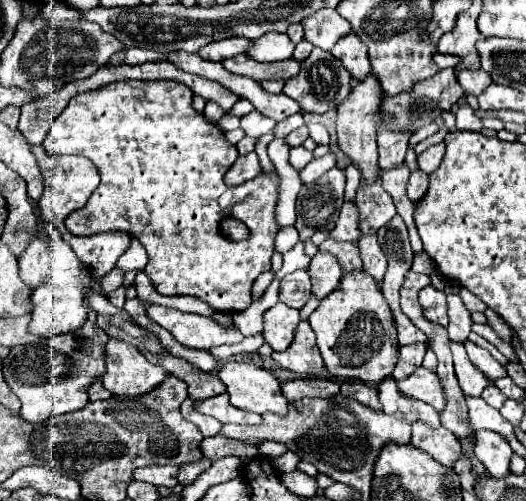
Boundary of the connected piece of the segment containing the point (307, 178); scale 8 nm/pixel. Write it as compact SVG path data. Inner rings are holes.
M329 152L327 156L323 156L323 158L313 158L303 170L301 170L301 182L303 184L311 184L311 182L315 182L319 176L323 176L327 170L331 170L333 166L335 166L335 154L333 152Z

